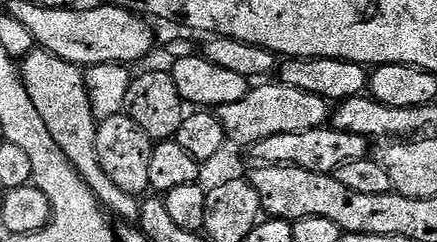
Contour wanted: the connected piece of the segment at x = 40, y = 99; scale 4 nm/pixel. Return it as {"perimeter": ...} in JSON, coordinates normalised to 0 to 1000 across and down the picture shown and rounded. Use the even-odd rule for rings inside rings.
{"perimeter":[[[78,198],[46,256],[50,326],[64,364],[64,397],[73,430],[82,430],[82,463],[101,496],[110,545],[119,545],[119,579],[137,595],[146,645],[169,682],[169,707],[188,731],[197,781],[240,868],[254,868],[254,888],[270,905],[277,884],[309,884],[316,905],[325,893],[325,855],[318,822],[304,802],[284,793],[247,744],[247,727],[224,674],[215,628],[215,545],[220,496],[201,463],[204,409],[195,384],[192,314],[167,256],[149,256],[94,198]]]}

